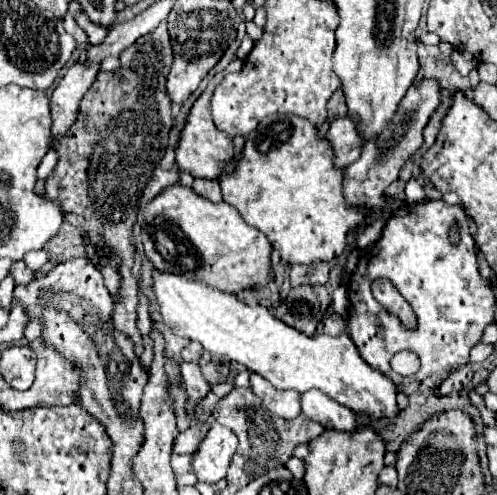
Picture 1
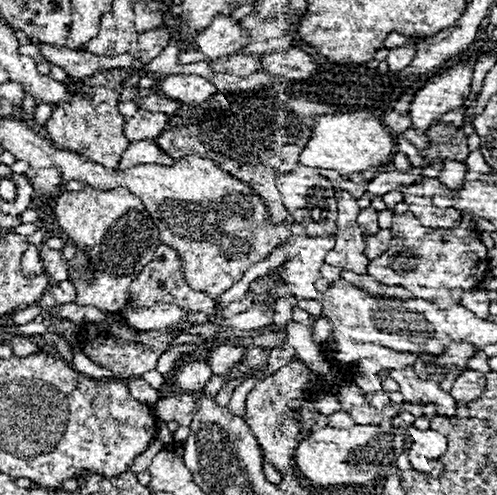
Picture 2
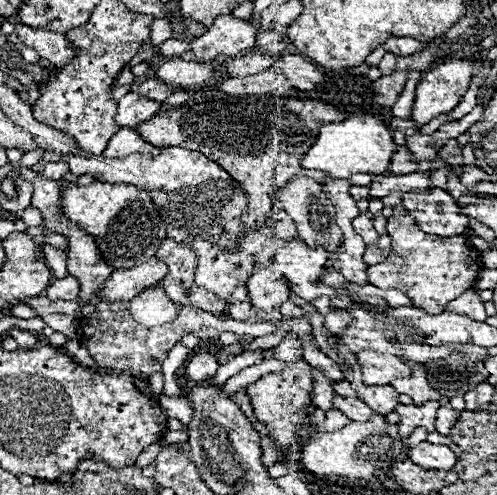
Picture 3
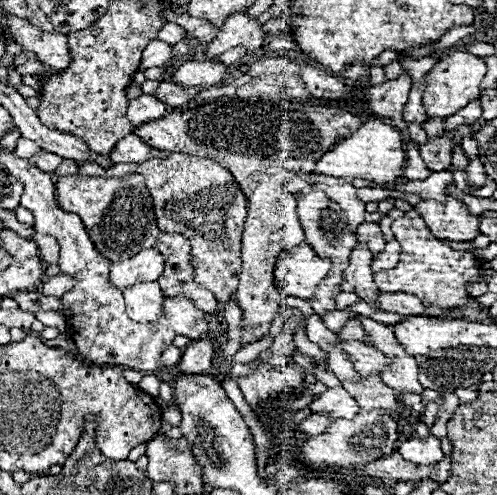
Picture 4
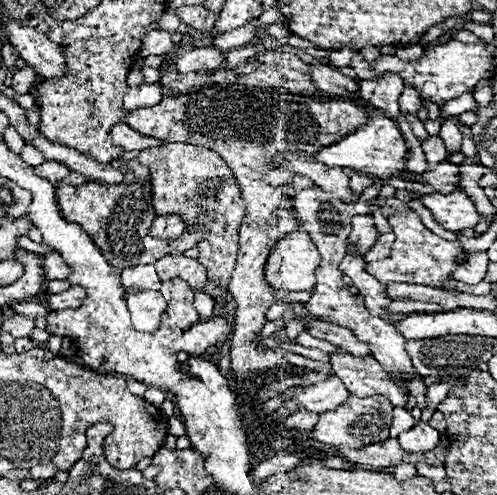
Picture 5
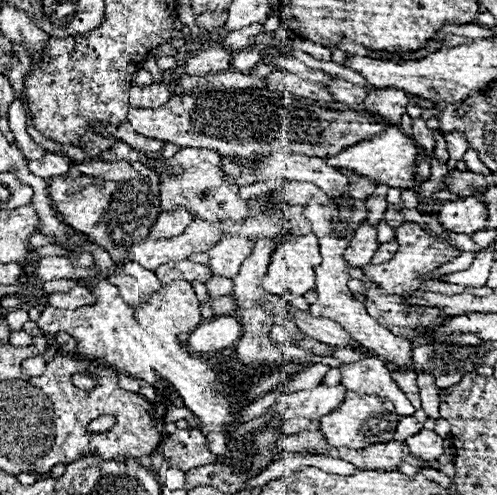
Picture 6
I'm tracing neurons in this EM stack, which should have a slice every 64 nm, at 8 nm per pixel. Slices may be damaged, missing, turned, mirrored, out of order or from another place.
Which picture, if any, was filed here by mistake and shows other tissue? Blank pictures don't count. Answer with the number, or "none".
1

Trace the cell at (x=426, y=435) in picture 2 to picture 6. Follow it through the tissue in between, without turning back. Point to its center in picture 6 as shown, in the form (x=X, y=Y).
(x=426, y=446)

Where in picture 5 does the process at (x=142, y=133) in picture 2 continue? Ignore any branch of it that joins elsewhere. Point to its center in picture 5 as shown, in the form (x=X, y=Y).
(x=148, y=95)

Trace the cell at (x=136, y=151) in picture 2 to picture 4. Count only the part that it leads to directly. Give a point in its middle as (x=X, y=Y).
(x=130, y=149)

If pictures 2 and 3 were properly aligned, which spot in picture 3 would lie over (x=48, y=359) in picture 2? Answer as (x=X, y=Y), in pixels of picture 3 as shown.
(x=51, y=356)

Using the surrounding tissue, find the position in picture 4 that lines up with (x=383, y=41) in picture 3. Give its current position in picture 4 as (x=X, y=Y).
(x=391, y=45)

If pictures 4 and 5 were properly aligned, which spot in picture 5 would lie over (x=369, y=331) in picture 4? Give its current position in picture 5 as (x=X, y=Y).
(x=365, y=320)

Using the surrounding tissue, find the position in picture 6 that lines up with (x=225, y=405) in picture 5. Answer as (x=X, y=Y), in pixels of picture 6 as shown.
(x=229, y=408)

